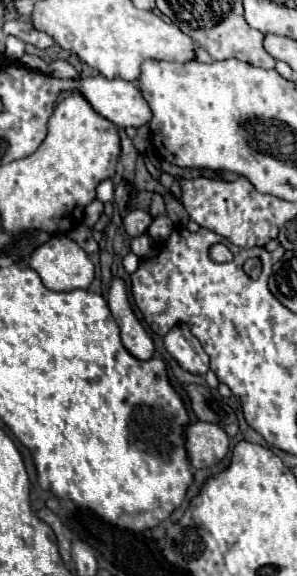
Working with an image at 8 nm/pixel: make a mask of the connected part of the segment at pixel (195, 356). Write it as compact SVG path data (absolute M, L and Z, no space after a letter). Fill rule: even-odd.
M188 325L172 327L164 337L164 345L182 369L198 375L204 375L208 371L208 355L202 349L200 341L190 333Z

